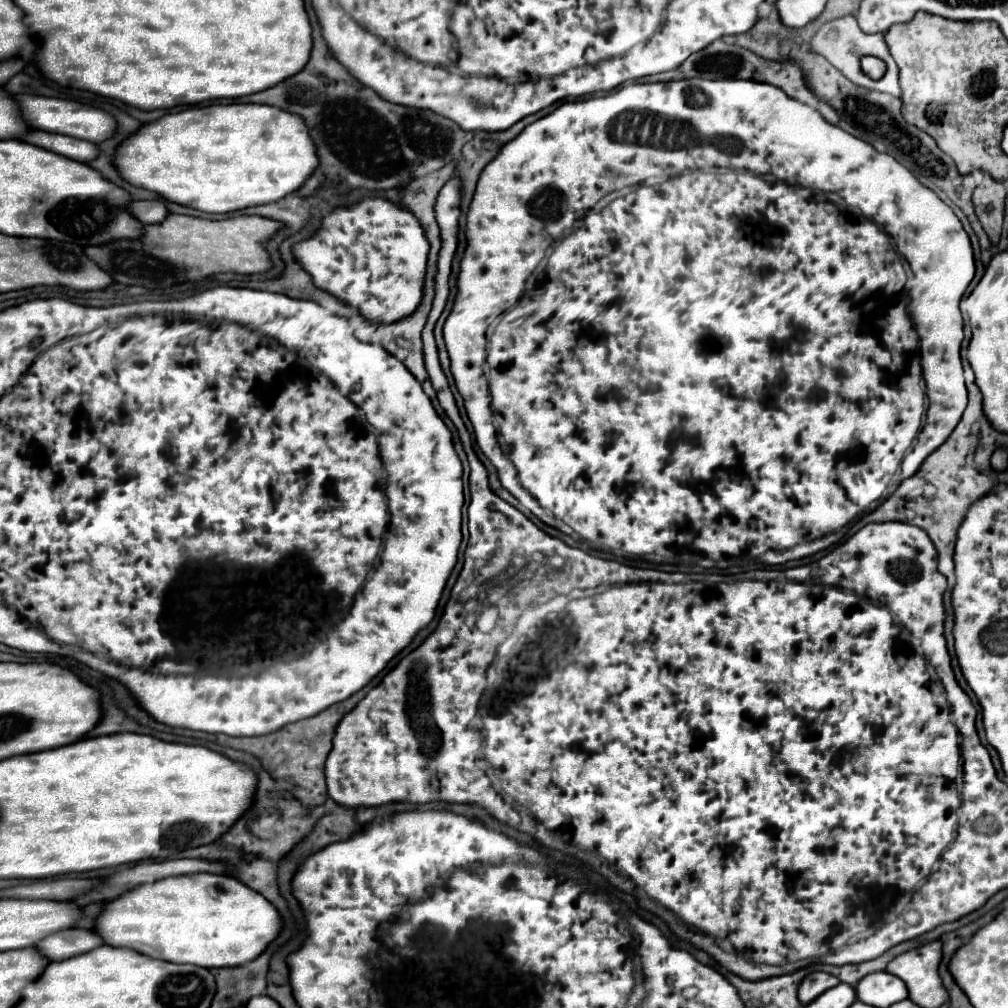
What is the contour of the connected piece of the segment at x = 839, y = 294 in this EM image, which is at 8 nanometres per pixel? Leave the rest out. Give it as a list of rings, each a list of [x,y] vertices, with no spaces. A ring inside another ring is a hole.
[[[672,80],[672,82],[656,82],[656,83],[632,83],[632,84],[631,84],[631,83],[630,83],[630,82],[629,82],[629,83],[626,83],[626,84],[624,84],[624,85],[622,85],[622,86],[621,86],[621,87],[619,87],[619,88],[618,88],[618,89],[616,89],[616,90],[614,90],[614,91],[613,91],[613,92],[609,92],[609,93],[606,93],[606,94],[604,94],[604,95],[603,95],[603,96],[594,96],[594,98],[588,98],[588,100],[580,100],[580,102],[566,102],[566,104],[562,104],[562,106],[560,106],[560,108],[556,108],[556,110],[554,110],[554,112],[550,112],[550,114],[548,114],[548,116],[544,116],[544,118],[540,118],[540,120],[536,120],[536,122],[534,122],[534,124],[530,124],[530,126],[526,126],[526,128],[524,128],[524,130],[522,130],[522,132],[520,132],[520,136],[516,136],[516,138],[514,138],[514,140],[512,140],[512,142],[508,142],[508,146],[504,146],[504,150],[500,150],[500,154],[498,154],[498,156],[496,156],[496,158],[494,158],[494,160],[492,160],[492,162],[490,162],[490,164],[488,164],[488,166],[486,166],[486,168],[484,168],[484,172],[482,172],[482,176],[480,176],[480,180],[478,180],[478,186],[476,186],[476,194],[474,194],[474,198],[472,198],[472,204],[470,204],[470,212],[468,212],[468,218],[466,218],[466,238],[468,238],[468,248],[466,248],[466,252],[464,252],[464,258],[462,258],[462,264],[460,264],[460,274],[458,274],[458,294],[456,294],[456,300],[454,300],[454,308],[452,308],[452,312],[450,312],[450,316],[448,316],[448,320],[446,320],[446,324],[444,324],[444,340],[446,340],[446,348],[448,348],[448,354],[450,354],[450,362],[452,362],[452,366],[450,366],[450,368],[452,368],[452,374],[454,374],[454,382],[456,382],[456,388],[458,388],[458,392],[460,392],[460,394],[462,394],[462,398],[464,398],[464,408],[466,408],[466,412],[468,412],[468,418],[470,418],[470,422],[472,422],[472,426],[474,426],[474,434],[476,434],[476,442],[478,442],[478,446],[480,446],[480,450],[482,450],[482,452],[484,452],[484,454],[486,454],[486,456],[488,456],[488,460],[490,460],[490,462],[492,462],[492,464],[494,464],[494,466],[496,466],[496,470],[498,470],[498,478],[500,478],[500,482],[502,482],[502,486],[504,486],[504,488],[508,488],[508,490],[510,490],[510,494],[512,494],[512,496],[514,496],[514,498],[516,498],[516,499],[517,499],[517,500],[518,500],[518,501],[519,501],[519,502],[520,502],[520,503],[521,503],[521,504],[523,504],[523,505],[524,505],[524,504],[525,504],[525,505],[527,505],[527,503],[528,503],[528,510],[530,510],[530,512],[532,512],[532,514],[536,514],[536,516],[538,516],[538,518],[540,518],[540,520],[542,520],[542,522],[544,522],[544,524],[548,524],[548,526],[554,526],[554,528],[556,528],[556,529],[558,529],[558,530],[559,530],[559,531],[561,531],[561,532],[563,532],[563,533],[565,533],[565,534],[567,534],[567,535],[569,535],[569,536],[571,536],[571,537],[573,537],[573,538],[574,538],[574,539],[575,539],[575,540],[580,540],[580,541],[585,541],[585,540],[587,540],[587,541],[588,541],[588,542],[591,542],[591,545],[593,545],[593,547],[595,547],[595,546],[596,546],[596,547],[599,547],[599,548],[601,548],[601,547],[603,547],[603,545],[604,545],[604,550],[608,550],[608,549],[609,549],[609,548],[620,548],[620,550],[624,550],[624,552],[628,552],[628,554],[638,554],[638,556],[644,556],[644,554],[654,554],[654,552],[660,552],[660,550],[664,550],[664,548],[670,548],[670,546],[676,546],[676,544],[678,544],[678,546],[684,546],[684,548],[678,548],[678,550],[674,550],[674,558],[672,558],[672,556],[670,556],[670,554],[666,554],[666,556],[668,556],[668,564],[682,564],[682,562],[684,562],[684,564],[700,564],[700,566],[702,566],[702,556],[704,556],[704,554],[706,554],[706,556],[708,556],[708,558],[712,558],[712,560],[720,560],[720,558],[724,558],[724,556],[742,556],[742,554],[748,554],[748,556],[760,556],[760,554],[764,554],[764,552],[766,552],[766,554],[768,554],[768,564],[782,564],[782,562],[788,562],[788,560],[798,560],[798,558],[804,558],[804,556],[808,556],[808,554],[814,554],[814,553],[816,553],[816,552],[820,552],[820,551],[821,551],[821,550],[824,550],[824,549],[827,549],[827,548],[829,548],[829,547],[831,547],[831,546],[832,546],[832,544],[833,544],[833,545],[835,545],[835,544],[838,544],[838,543],[839,543],[839,542],[840,542],[840,541],[841,541],[841,538],[842,538],[842,535],[841,535],[841,533],[840,533],[840,530],[842,530],[842,528],[844,528],[844,526],[846,526],[846,524],[848,524],[848,522],[850,522],[850,520],[852,520],[852,518],[854,518],[854,516],[858,516],[858,514],[860,514],[860,512],[864,512],[864,510],[866,510],[866,508],[868,508],[868,506],[870,506],[870,504],[872,504],[872,502],[874,502],[874,500],[880,500],[880,498],[882,498],[882,496],[884,496],[884,492],[886,492],[886,490],[888,490],[888,488],[886,488],[886,486],[890,486],[890,484],[888,484],[888,482],[892,482],[892,480],[890,480],[890,478],[892,478],[892,476],[894,476],[894,472],[896,472],[896,468],[900,468],[900,470],[902,470],[902,478],[908,478],[908,476],[912,476],[912,474],[914,474],[914,472],[916,472],[916,470],[918,470],[918,466],[920,466],[920,464],[922,464],[922,462],[924,462],[924,458],[926,458],[926,456],[928,456],[928,454],[932,454],[932,452],[934,452],[934,450],[936,450],[936,448],[938,448],[938,446],[942,446],[942,444],[944,444],[944,440],[946,440],[946,438],[948,438],[948,436],[950,436],[950,434],[952,434],[952,430],[954,430],[954,428],[956,428],[956,424],[958,424],[958,422],[960,422],[960,418],[962,418],[962,412],[964,412],[964,408],[966,408],[966,396],[968,396],[968,392],[966,392],[966,386],[964,386],[964,372],[962,372],[962,360],[960,360],[960,344],[962,344],[962,340],[964,340],[964,326],[962,326],[962,316],[960,316],[960,310],[958,310],[958,302],[960,302],[960,298],[962,298],[962,294],[964,294],[964,290],[966,290],[966,286],[968,286],[968,284],[970,284],[970,280],[972,280],[972,278],[974,278],[974,256],[972,256],[972,246],[970,246],[970,238],[968,238],[968,234],[966,234],[966,232],[964,232],[964,228],[962,228],[962,222],[960,222],[960,220],[958,220],[958,218],[956,218],[956,214],[954,214],[954,212],[952,212],[952,208],[950,208],[950,206],[946,206],[946,204],[944,204],[944,202],[942,202],[942,200],[940,200],[940,198],[938,198],[938,196],[936,196],[936,192],[932,192],[932,190],[930,190],[930,188],[926,188],[926,186],[924,186],[924,184],[920,184],[920,180],[918,180],[918,178],[916,178],[916,176],[914,176],[914,174],[912,174],[912,172],[910,172],[910,170],[908,170],[908,168],[904,168],[904,166],[900,166],[900,162],[896,162],[896,160],[894,160],[894,158],[892,158],[892,156],[888,156],[888,154],[882,154],[882,152],[878,152],[878,150],[874,150],[874,148],[872,148],[872,146],[870,146],[870,144],[868,144],[868,142],[864,142],[864,140],[858,140],[858,138],[854,138],[854,136],[850,136],[850,134],[848,134],[848,132],[844,132],[844,130],[842,130],[842,128],[838,128],[838,126],[834,126],[834,124],[830,124],[830,122],[826,122],[826,120],[824,120],[824,118],[822,118],[822,116],[820,116],[820,112],[816,112],[816,110],[814,110],[814,108],[810,108],[810,106],[806,106],[806,104],[802,104],[802,102],[798,102],[798,100],[794,100],[794,98],[788,98],[788,96],[786,96],[786,94],[784,94],[784,92],[782,92],[782,90],[780,90],[780,88],[776,88],[776,86],[772,86],[772,84],[762,84],[762,82],[744,82],[744,80]],[[816,191],[822,191],[822,192],[826,192],[826,193],[828,193],[828,192],[836,192],[836,194],[840,194],[840,196],[842,196],[842,198],[844,198],[844,200],[846,200],[846,204],[842,204],[842,202],[840,202],[840,204],[836,204],[836,202],[832,202],[832,200],[828,200],[828,198],[826,198],[826,196],[824,196],[824,194],[822,194],[822,192],[816,192]],[[580,218],[583,218],[583,221],[584,221],[584,224],[582,224],[582,226],[580,226],[580,228],[578,228],[578,230],[574,230],[574,232],[572,232],[572,234],[568,234],[568,236],[566,236],[566,238],[562,238],[562,240],[560,240],[560,242],[558,242],[558,246],[556,246],[556,248],[554,248],[554,252],[552,252],[552,254],[550,254],[550,258],[548,258],[548,268],[546,268],[546,276],[548,276],[548,280],[544,280],[544,282],[542,282],[542,280],[538,280],[538,282],[536,282],[536,284],[534,284],[534,288],[532,288],[532,290],[526,290],[526,292],[524,292],[524,282],[526,282],[526,278],[528,278],[528,277],[529,277],[529,276],[530,276],[530,275],[531,275],[531,274],[532,274],[532,273],[533,273],[533,272],[534,272],[534,270],[535,270],[535,268],[536,268],[536,267],[537,267],[537,266],[538,266],[538,262],[540,262],[540,260],[542,260],[542,258],[544,258],[544,252],[546,252],[546,248],[548,248],[548,246],[550,246],[550,244],[552,244],[552,242],[554,242],[554,240],[558,240],[558,238],[560,238],[560,236],[562,236],[562,234],[564,234],[564,232],[566,232],[566,230],[568,230],[568,228],[572,228],[572,224],[574,224],[574,222],[576,222],[576,220],[580,220]],[[722,240],[728,240],[728,242],[730,242],[730,244],[728,244],[728,242],[726,242],[726,248],[720,248],[720,250],[718,250],[718,242],[722,242]],[[906,274],[907,274],[907,275],[908,275],[908,276],[909,276],[909,277],[908,277],[908,278],[912,278],[912,279],[911,279],[911,280],[912,280],[912,282],[911,282],[911,284],[912,284],[912,288],[905,288],[905,287],[906,287],[906,284],[907,284],[907,285],[908,285],[908,283],[906,283]],[[909,289],[910,289],[910,298],[912,298],[912,302],[910,302],[910,308],[912,308],[912,318],[914,318],[914,325],[913,325],[913,320],[912,320],[912,318],[911,318],[911,317],[910,317],[910,315],[909,315],[909,316],[908,316],[908,314],[909,314],[909,312],[908,312],[908,310],[907,310],[907,308],[906,308],[906,302],[904,302],[904,304],[902,304],[902,302],[892,302],[892,298],[894,298],[894,296],[898,296],[898,294],[900,294],[900,292],[902,292],[902,290],[904,290],[904,291],[905,291],[905,292],[906,292],[906,294],[907,294],[907,291],[908,291],[908,290],[909,290]],[[519,300],[520,300],[520,303],[519,303],[519,304],[518,304],[518,305],[517,305],[517,306],[514,306],[514,308],[512,308],[512,310],[510,310],[510,312],[506,312],[506,314],[508,314],[508,322],[500,322],[500,324],[498,324],[498,326],[496,326],[496,330],[494,330],[494,334],[492,334],[492,338],[490,338],[490,350],[488,350],[488,354],[486,354],[486,328],[488,328],[488,326],[490,326],[490,324],[492,324],[492,322],[494,322],[494,318],[496,318],[496,316],[500,316],[500,314],[502,314],[502,312],[505,312],[505,311],[506,311],[506,308],[510,308],[510,307],[511,307],[511,306],[513,306],[513,305],[515,305],[515,304],[516,304],[516,303],[517,303],[517,302],[518,302],[518,301],[519,301]],[[484,354],[486,354],[486,362],[488,362],[488,366],[490,366],[490,376],[488,376],[488,378],[486,378],[486,380],[488,380],[488,382],[484,382],[484,370],[480,370],[480,366],[482,366],[482,364],[484,364]],[[858,384],[860,384],[860,386],[862,386],[862,390],[864,390],[864,386],[866,386],[866,384],[870,384],[870,386],[868,386],[868,390],[866,390],[866,392],[864,392],[864,394],[862,394],[862,396],[856,396],[856,394],[858,394],[858,392],[856,392],[856,386],[858,386]],[[492,414],[494,414],[494,418],[496,418],[496,422],[498,422],[498,426],[500,426],[500,434],[502,434],[502,436],[504,436],[504,440],[506,440],[506,450],[508,450],[508,456],[506,456],[506,454],[504,454],[504,452],[502,452],[502,448],[500,448],[500,444],[498,444],[498,440],[496,440],[496,428],[494,428],[494,424],[492,424]]]

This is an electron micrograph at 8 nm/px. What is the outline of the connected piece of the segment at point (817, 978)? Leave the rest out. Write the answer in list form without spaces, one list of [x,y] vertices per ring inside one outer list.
[[[812,972],[800,982],[798,1000],[802,1006],[806,1006],[808,1002],[812,1002],[814,998],[818,998],[822,992],[830,990],[836,984],[840,984],[840,980],[836,976],[830,976],[826,972]]]

